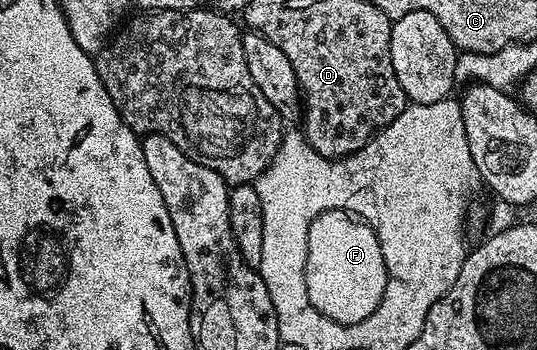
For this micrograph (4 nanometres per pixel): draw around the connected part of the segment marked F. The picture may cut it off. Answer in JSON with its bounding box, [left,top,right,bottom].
[305,209,388,325]

